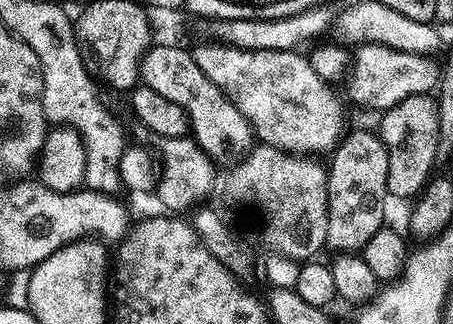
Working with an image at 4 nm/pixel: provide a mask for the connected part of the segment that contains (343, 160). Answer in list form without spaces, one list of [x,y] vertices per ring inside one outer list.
[[[356,129],[347,134],[340,144],[332,150],[332,165],[328,171],[328,218],[326,219],[326,245],[330,250],[360,251],[364,244],[385,224],[384,200],[389,200],[388,192],[388,152],[379,132],[368,129]]]

